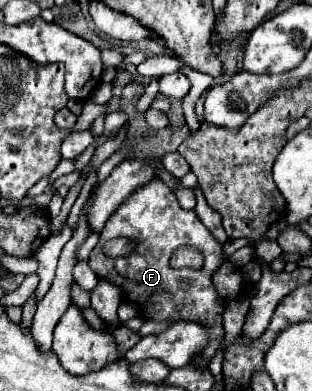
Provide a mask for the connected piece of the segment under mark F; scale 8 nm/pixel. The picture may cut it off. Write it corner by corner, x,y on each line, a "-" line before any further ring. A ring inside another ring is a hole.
155,179
149,185
137,189
131,197
127,197
123,205
107,219
105,227
101,229
101,239
89,257
89,265
97,277
105,277
117,287
121,287
123,297
139,305
143,313
151,311
155,321
189,319
205,325
209,333
213,333
213,341
209,341
209,353
205,353
205,357
197,357
197,361
193,361
195,367
207,367
213,353
221,347
223,343
221,313
225,309
225,305
217,299
217,293
211,283
213,271
223,263
223,251
221,245
213,239
213,235
207,229
201,229
201,225
203,223
197,217
197,213
181,209
173,191
161,179
-
113,237
135,239
137,241
135,253
127,257
107,257
103,253
103,245
-
183,245
201,251
203,267
199,271
189,267
173,269
169,265
173,253

